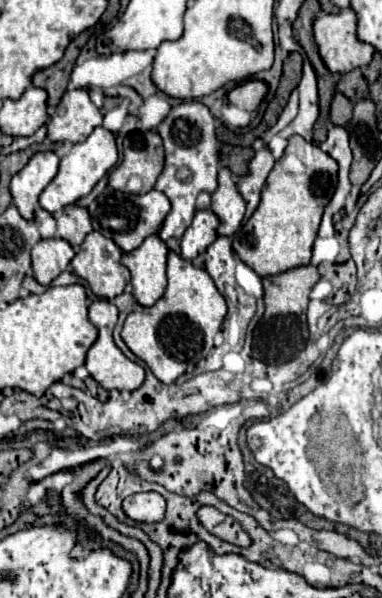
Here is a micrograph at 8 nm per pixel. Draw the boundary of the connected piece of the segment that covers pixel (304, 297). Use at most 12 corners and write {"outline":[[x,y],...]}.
{"outline":[[314,264],[264,278],[266,318],[306,312]]}

